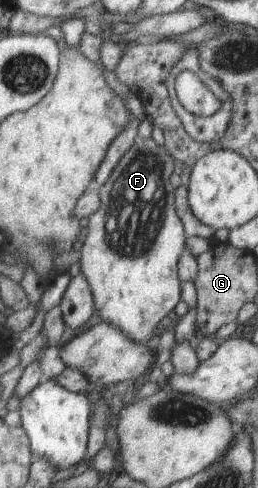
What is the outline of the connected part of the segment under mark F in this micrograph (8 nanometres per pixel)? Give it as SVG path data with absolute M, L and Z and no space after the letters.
M137 138L134 147L126 153L126 155L119 161L115 162L110 176L106 179L105 183L100 187L100 197L102 205L100 209L88 218L85 223L85 233L83 234L83 249L80 259L80 271L86 276L86 279L90 282L93 296L96 304L96 311L99 317L104 321L112 325L118 326L121 330L125 331L125 334L132 338L135 342L154 343L160 335L160 331L157 334L156 329L160 325L160 321L164 317L168 318L168 315L172 315L172 311L176 310L176 305L181 303L180 293L182 293L181 276L179 273L179 265L181 257L184 256L186 249L187 233L185 230L184 222L181 220L176 207L177 188L170 183L170 177L172 173L178 172L180 163L176 161L175 157L168 151L168 148L163 145L156 145L151 138L141 139Z

